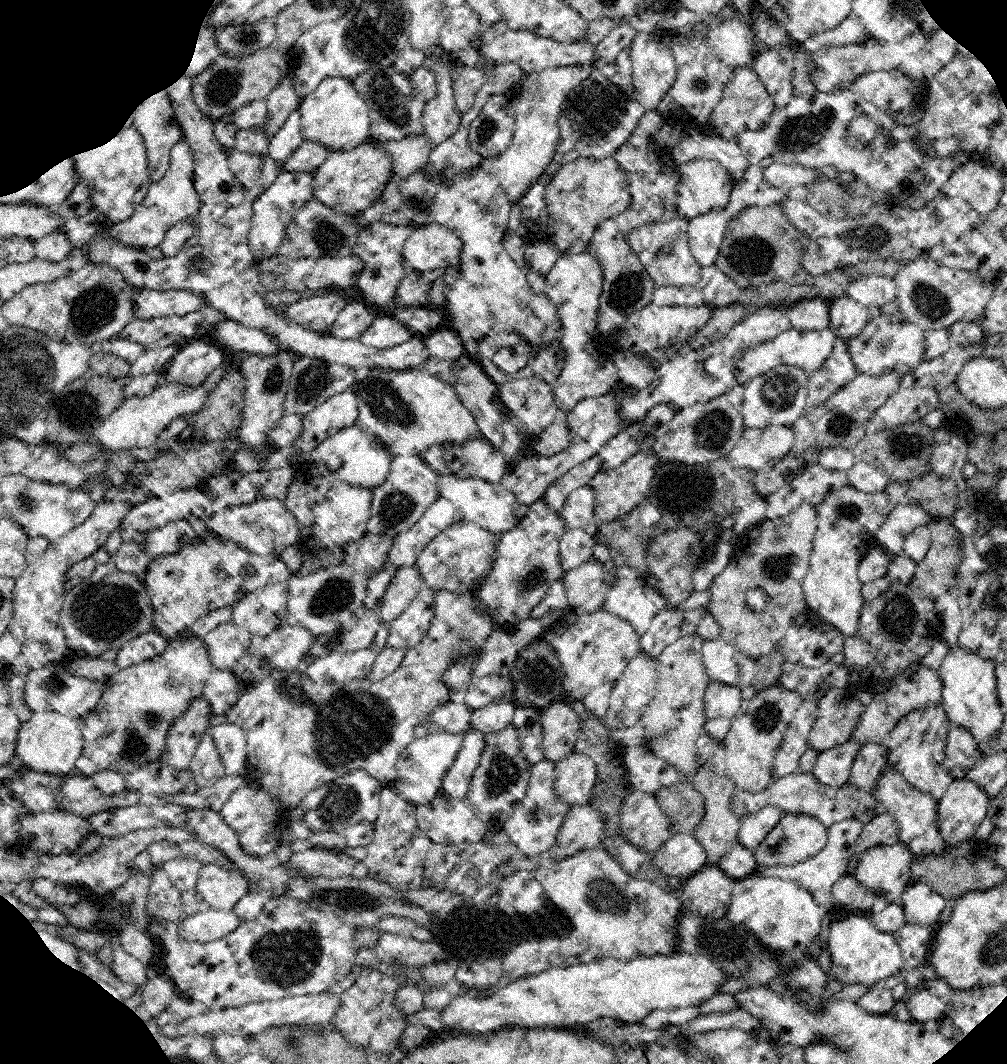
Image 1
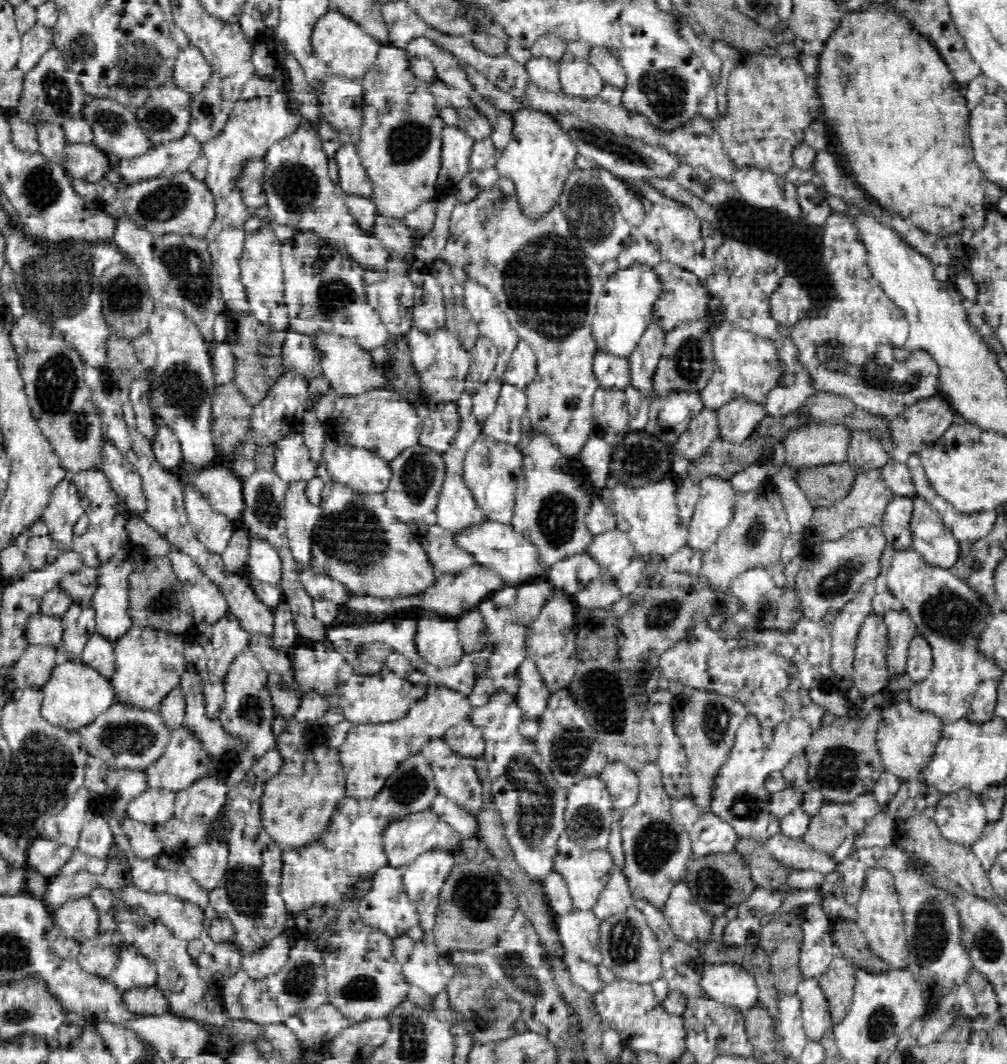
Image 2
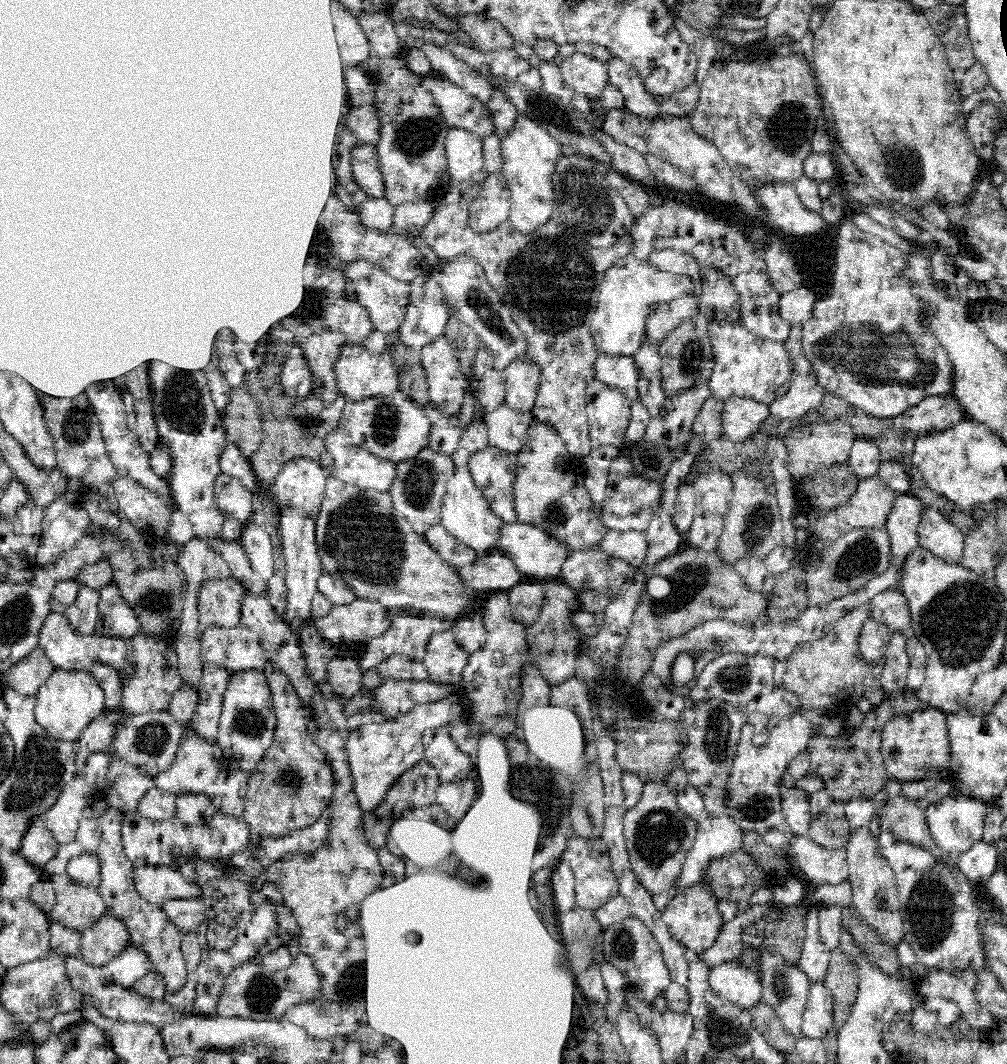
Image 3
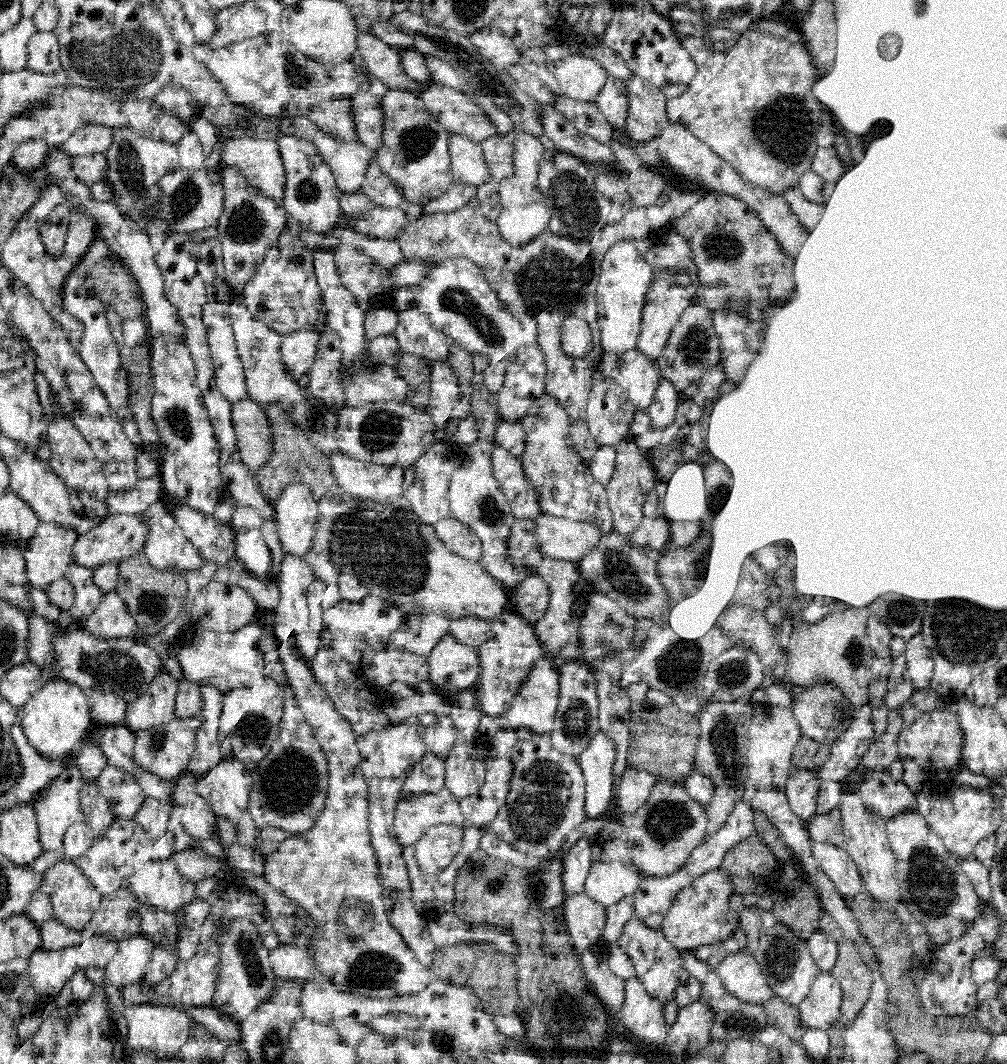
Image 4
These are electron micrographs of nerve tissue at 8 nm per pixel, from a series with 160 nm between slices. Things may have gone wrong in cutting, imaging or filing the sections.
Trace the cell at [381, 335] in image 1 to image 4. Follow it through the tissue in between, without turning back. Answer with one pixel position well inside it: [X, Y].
[251, 550]

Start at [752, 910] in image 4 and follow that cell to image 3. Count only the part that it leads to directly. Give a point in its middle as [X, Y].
[784, 988]

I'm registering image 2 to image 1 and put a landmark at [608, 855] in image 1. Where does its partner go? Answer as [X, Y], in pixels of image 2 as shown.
[813, 392]

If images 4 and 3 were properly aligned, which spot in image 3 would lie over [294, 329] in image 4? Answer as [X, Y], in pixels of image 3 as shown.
[299, 322]

